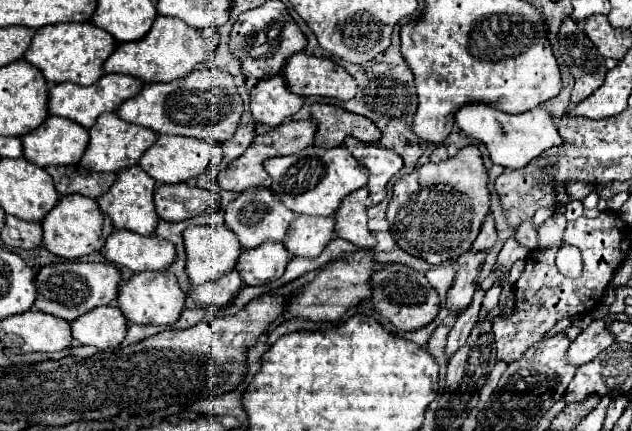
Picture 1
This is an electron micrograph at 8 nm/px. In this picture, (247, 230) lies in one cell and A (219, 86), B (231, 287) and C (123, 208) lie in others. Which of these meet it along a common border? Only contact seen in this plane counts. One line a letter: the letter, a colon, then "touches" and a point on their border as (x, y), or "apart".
A: apart
B: apart
C: apart

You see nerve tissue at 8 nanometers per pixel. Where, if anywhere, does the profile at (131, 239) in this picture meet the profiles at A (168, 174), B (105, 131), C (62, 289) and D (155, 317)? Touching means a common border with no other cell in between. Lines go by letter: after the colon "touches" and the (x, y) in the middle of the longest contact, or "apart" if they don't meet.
A: apart
B: apart
C: touches (113, 264)
D: touches (151, 270)

